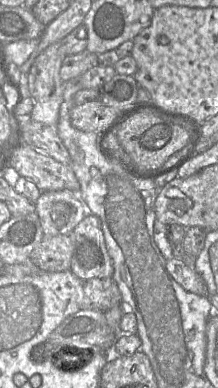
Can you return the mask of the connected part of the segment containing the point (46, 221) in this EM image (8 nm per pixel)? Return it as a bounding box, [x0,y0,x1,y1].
[35,189,92,236]

